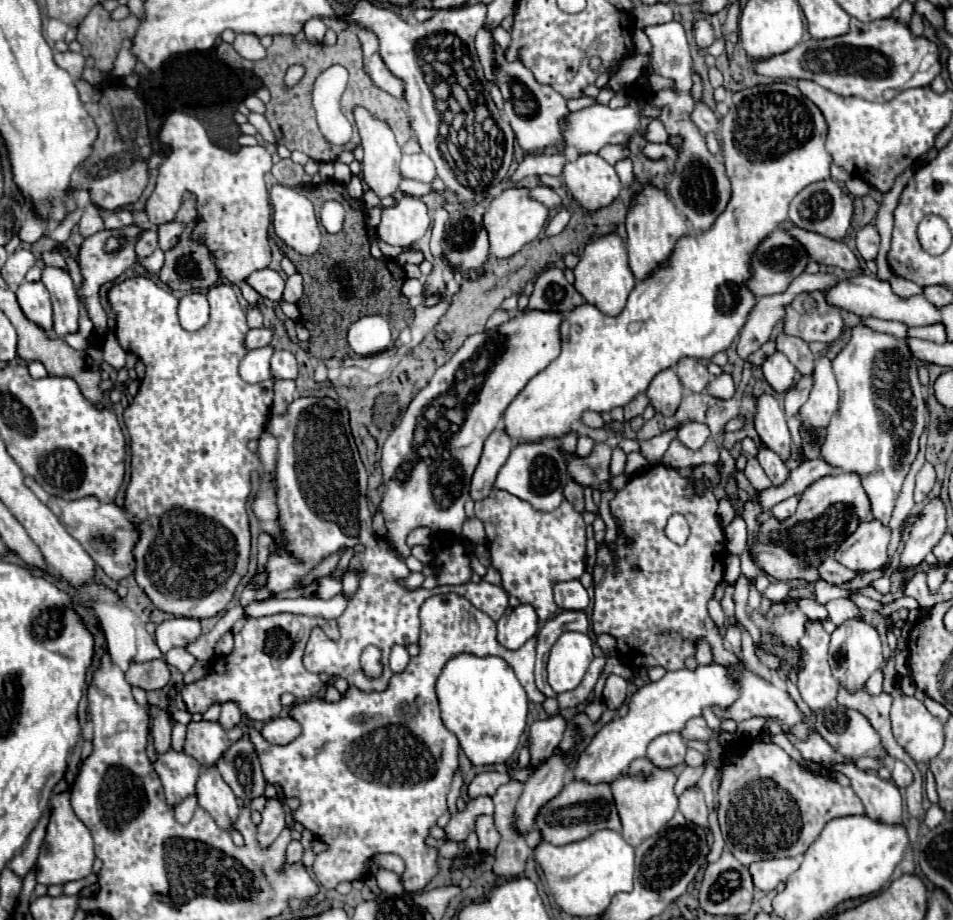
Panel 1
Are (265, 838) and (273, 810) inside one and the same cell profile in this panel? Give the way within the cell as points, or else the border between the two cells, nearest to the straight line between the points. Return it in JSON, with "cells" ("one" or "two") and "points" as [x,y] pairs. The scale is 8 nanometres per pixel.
{"cells":"one","points":[[275,825]]}

